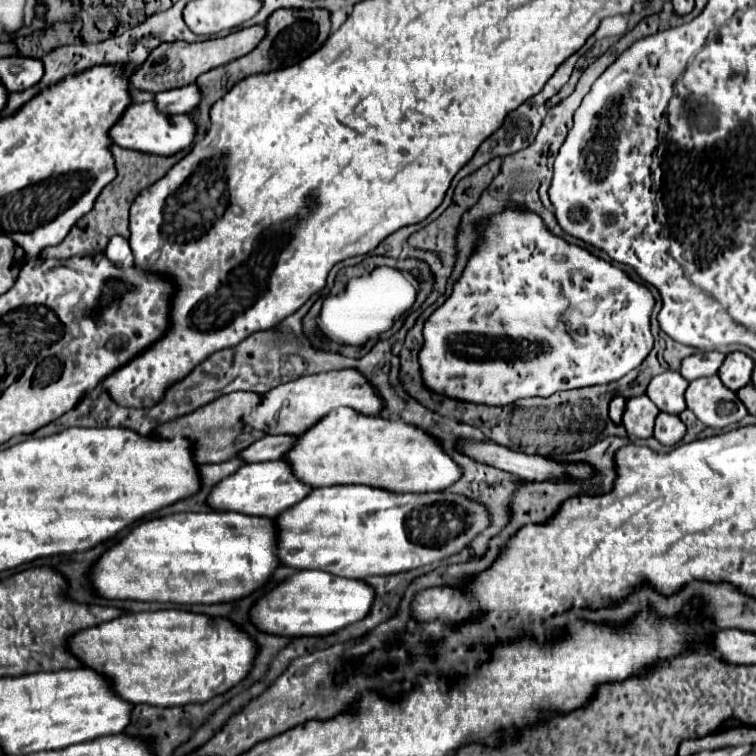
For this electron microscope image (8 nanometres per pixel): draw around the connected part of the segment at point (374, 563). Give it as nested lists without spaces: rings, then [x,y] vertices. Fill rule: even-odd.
[[[334,485],[314,489],[312,495],[276,517],[278,557],[282,565],[296,569],[322,569],[338,577],[368,579],[374,575],[392,575],[442,561],[466,549],[480,533],[490,527],[490,513],[482,501],[470,501],[460,493],[390,493],[370,485]]]

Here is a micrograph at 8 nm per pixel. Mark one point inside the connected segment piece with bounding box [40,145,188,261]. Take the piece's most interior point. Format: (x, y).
(134, 171)

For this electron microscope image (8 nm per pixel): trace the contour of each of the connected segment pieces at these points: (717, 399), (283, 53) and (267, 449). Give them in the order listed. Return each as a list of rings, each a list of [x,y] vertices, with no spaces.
[[[718,375],[690,381],[686,405],[706,427],[726,427],[748,415],[738,395],[724,387]]]
[[[278,9],[274,11],[268,21],[266,21],[266,35],[264,39],[260,41],[260,45],[240,57],[238,61],[234,63],[228,63],[224,67],[218,67],[218,69],[212,69],[208,73],[204,73],[202,77],[198,77],[196,85],[202,93],[202,101],[198,105],[198,109],[194,109],[192,113],[192,119],[196,123],[196,137],[192,141],[192,145],[204,137],[204,131],[208,129],[208,111],[210,107],[220,99],[224,97],[238,81],[250,77],[250,75],[258,75],[258,73],[270,73],[270,71],[276,71],[276,69],[284,69],[284,67],[290,67],[290,65],[296,65],[300,63],[304,57],[310,57],[312,53],[316,53],[324,41],[330,37],[330,13],[324,11],[324,9],[316,9],[316,11],[306,11],[306,9]]]
[[[266,435],[254,445],[250,445],[248,449],[244,449],[240,457],[246,459],[246,463],[284,459],[296,441],[298,441],[298,435]]]

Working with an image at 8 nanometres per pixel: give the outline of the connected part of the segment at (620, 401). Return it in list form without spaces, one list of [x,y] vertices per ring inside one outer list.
[[[614,397],[614,399],[610,401],[610,419],[612,419],[616,425],[620,425],[620,419],[622,419],[622,413],[624,413],[624,403],[626,403],[624,397]]]

